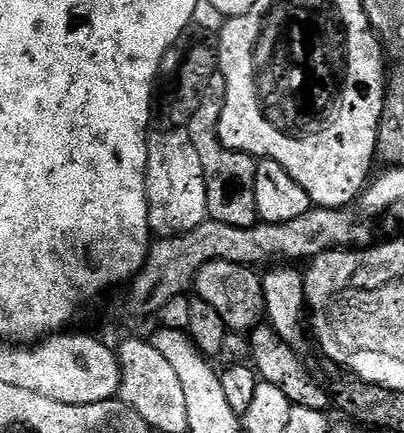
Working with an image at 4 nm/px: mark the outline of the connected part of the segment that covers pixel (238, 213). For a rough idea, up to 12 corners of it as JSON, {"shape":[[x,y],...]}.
{"shape":[[216,73],[185,129],[201,157],[207,213],[254,227],[257,162],[219,136],[225,77]]}

